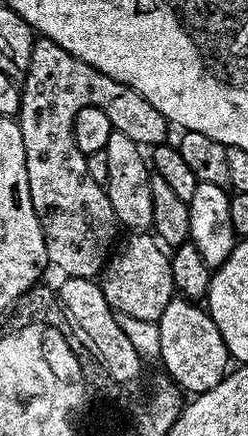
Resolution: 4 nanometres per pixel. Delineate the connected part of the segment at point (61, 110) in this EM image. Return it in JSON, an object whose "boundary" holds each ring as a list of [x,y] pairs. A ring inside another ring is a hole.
{"boundary":[[[37,39],[32,46],[28,72],[22,81],[18,117],[22,130],[22,146],[26,150],[26,178],[30,182],[30,202],[34,202],[34,210],[44,231],[49,265],[53,269],[61,268],[65,277],[96,278],[101,275],[109,261],[110,248],[108,250],[107,244],[116,236],[118,221],[114,206],[110,206],[107,189],[91,177],[87,157],[78,150],[74,140],[74,118],[78,110],[86,106],[95,106],[96,109],[102,110],[110,120],[113,131],[126,135],[126,138],[138,145],[155,146],[169,139],[170,125],[167,118],[151,106],[142,94],[94,70],[94,66],[74,58],[53,40]]]}

